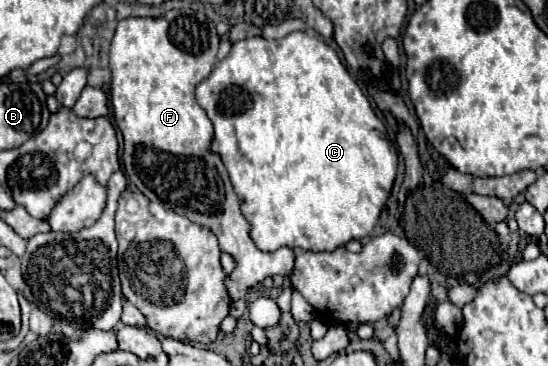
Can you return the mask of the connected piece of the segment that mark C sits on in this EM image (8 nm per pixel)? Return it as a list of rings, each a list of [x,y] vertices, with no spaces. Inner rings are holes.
[[[292,32],[292,34],[284,36],[280,40],[280,44],[268,42],[266,38],[260,38],[260,36],[240,40],[232,46],[232,52],[222,62],[216,64],[212,74],[198,84],[196,100],[214,124],[212,150],[216,154],[220,154],[220,158],[230,174],[234,192],[238,194],[238,200],[240,200],[240,210],[252,226],[250,238],[254,240],[254,244],[260,250],[276,250],[280,246],[288,246],[288,248],[298,246],[302,250],[332,252],[350,240],[360,240],[360,238],[368,236],[374,230],[378,216],[390,196],[394,178],[396,178],[398,154],[390,148],[390,142],[386,138],[386,128],[384,128],[382,120],[374,114],[369,99],[362,94],[360,86],[354,82],[354,78],[348,74],[348,70],[340,62],[338,54],[328,44],[320,42],[316,36],[310,36],[306,32]]]

